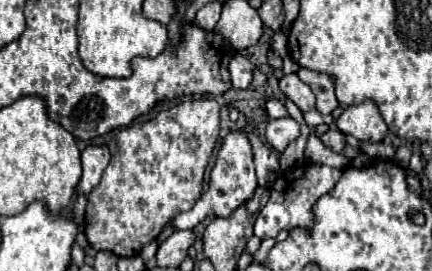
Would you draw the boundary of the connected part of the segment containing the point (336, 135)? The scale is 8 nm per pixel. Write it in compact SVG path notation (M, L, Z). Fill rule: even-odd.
M328 130L326 134L322 134L320 136L320 140L322 140L322 144L326 146L326 148L330 148L332 152L336 152L336 154L340 154L342 150L344 150L344 136L342 136L342 132L340 130Z

